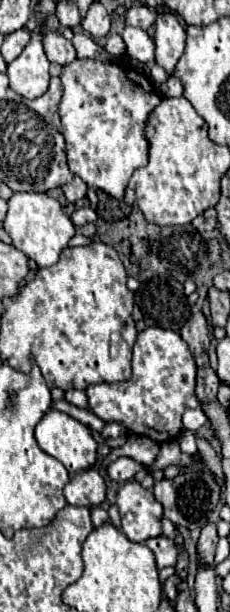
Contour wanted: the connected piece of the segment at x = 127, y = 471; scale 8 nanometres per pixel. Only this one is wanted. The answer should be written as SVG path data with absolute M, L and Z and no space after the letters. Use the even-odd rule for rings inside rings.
M118 458L116 462L112 462L112 464L108 466L106 472L108 472L110 480L122 484L122 482L128 482L140 468L142 468L142 464L130 460L130 458Z

